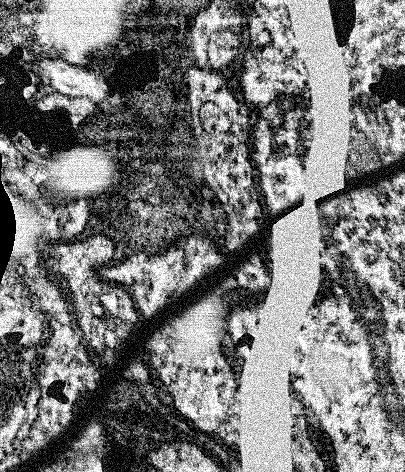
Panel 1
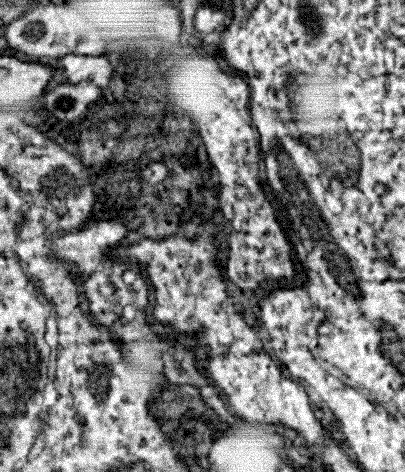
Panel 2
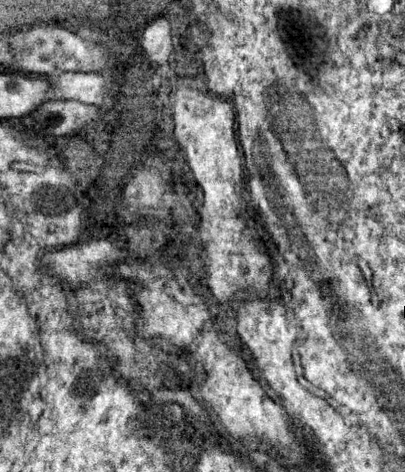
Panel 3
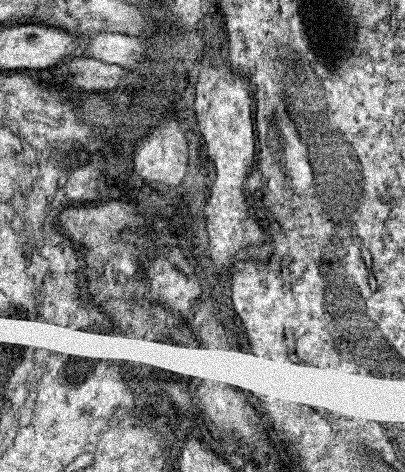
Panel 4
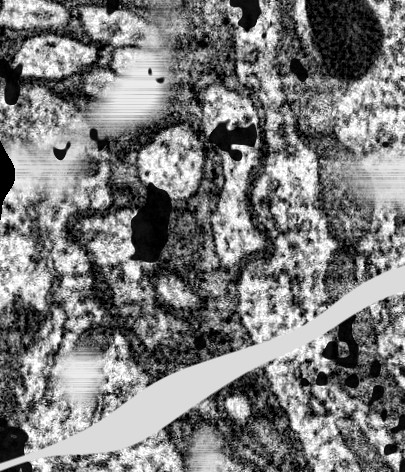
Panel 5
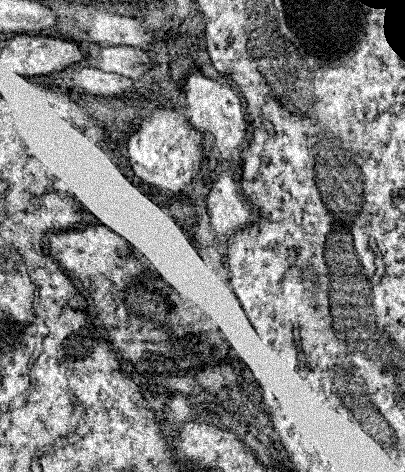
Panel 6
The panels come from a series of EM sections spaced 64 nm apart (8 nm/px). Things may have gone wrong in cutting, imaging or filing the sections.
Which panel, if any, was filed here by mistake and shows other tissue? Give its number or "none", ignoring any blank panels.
none

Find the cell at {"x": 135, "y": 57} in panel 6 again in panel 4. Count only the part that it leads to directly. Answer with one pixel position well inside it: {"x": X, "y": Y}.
{"x": 113, "y": 49}

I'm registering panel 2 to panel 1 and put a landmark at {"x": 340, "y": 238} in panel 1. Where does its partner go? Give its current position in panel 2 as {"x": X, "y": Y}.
{"x": 330, "y": 226}

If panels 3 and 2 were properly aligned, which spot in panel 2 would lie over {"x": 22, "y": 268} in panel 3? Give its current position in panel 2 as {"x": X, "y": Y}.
{"x": 38, "y": 251}

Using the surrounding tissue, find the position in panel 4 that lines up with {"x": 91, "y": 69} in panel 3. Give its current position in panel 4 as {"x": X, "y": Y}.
{"x": 117, "y": 30}

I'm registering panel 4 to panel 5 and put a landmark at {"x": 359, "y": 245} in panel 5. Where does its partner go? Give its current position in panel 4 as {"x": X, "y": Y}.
{"x": 352, "y": 230}

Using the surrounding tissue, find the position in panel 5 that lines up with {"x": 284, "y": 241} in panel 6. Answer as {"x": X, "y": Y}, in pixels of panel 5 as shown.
{"x": 288, "y": 270}

